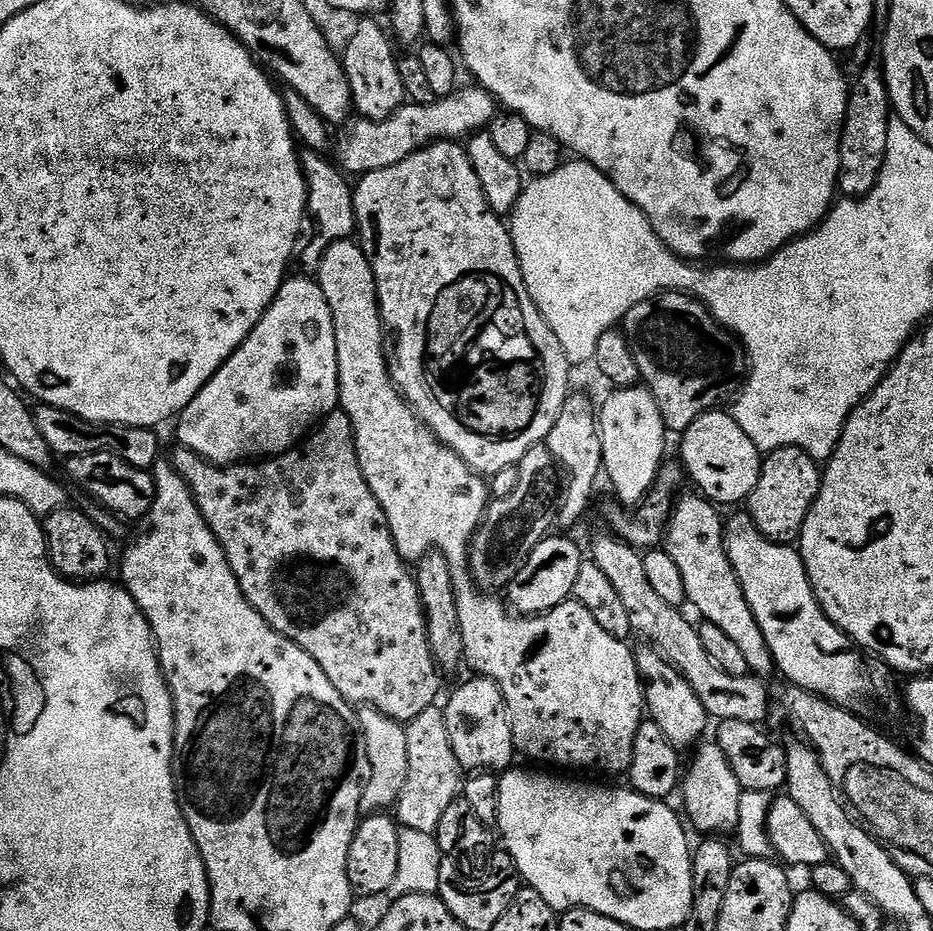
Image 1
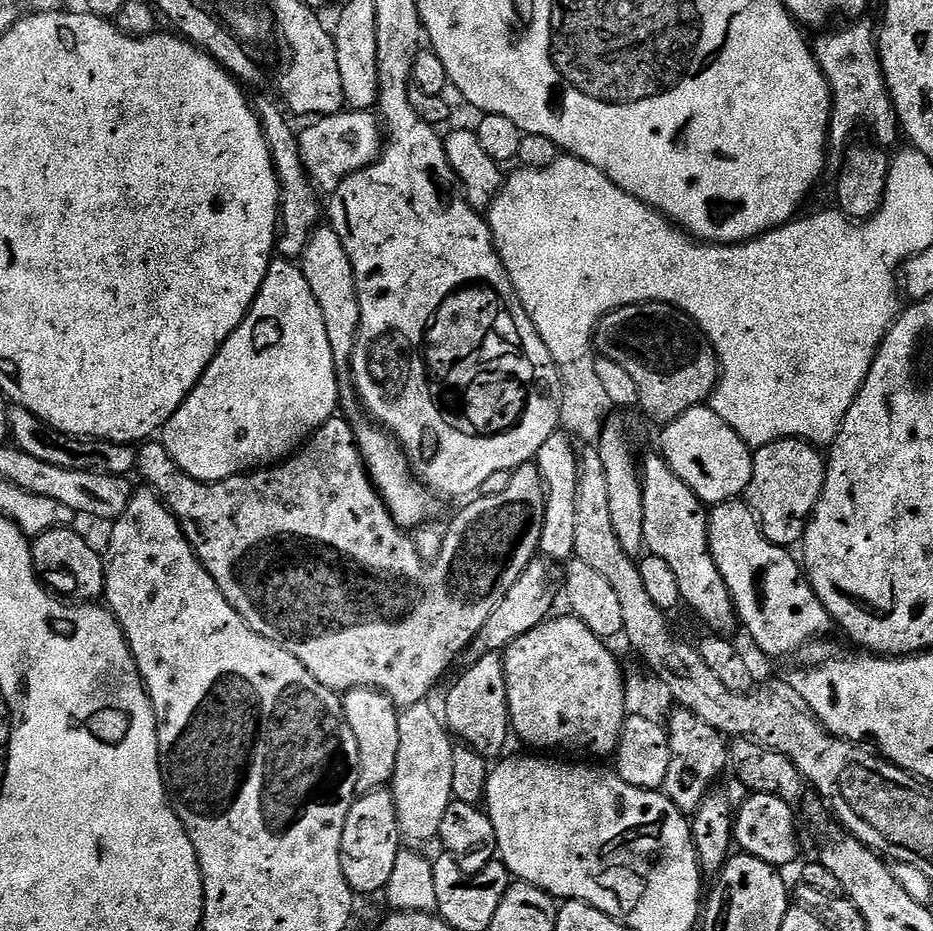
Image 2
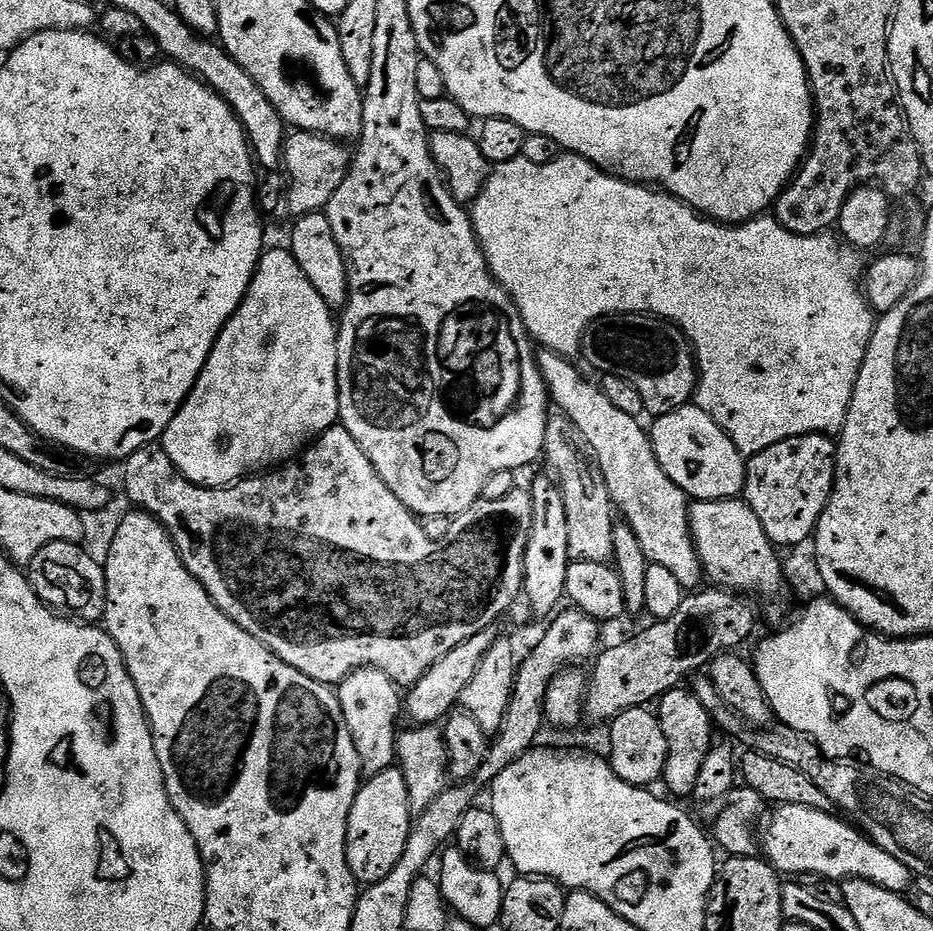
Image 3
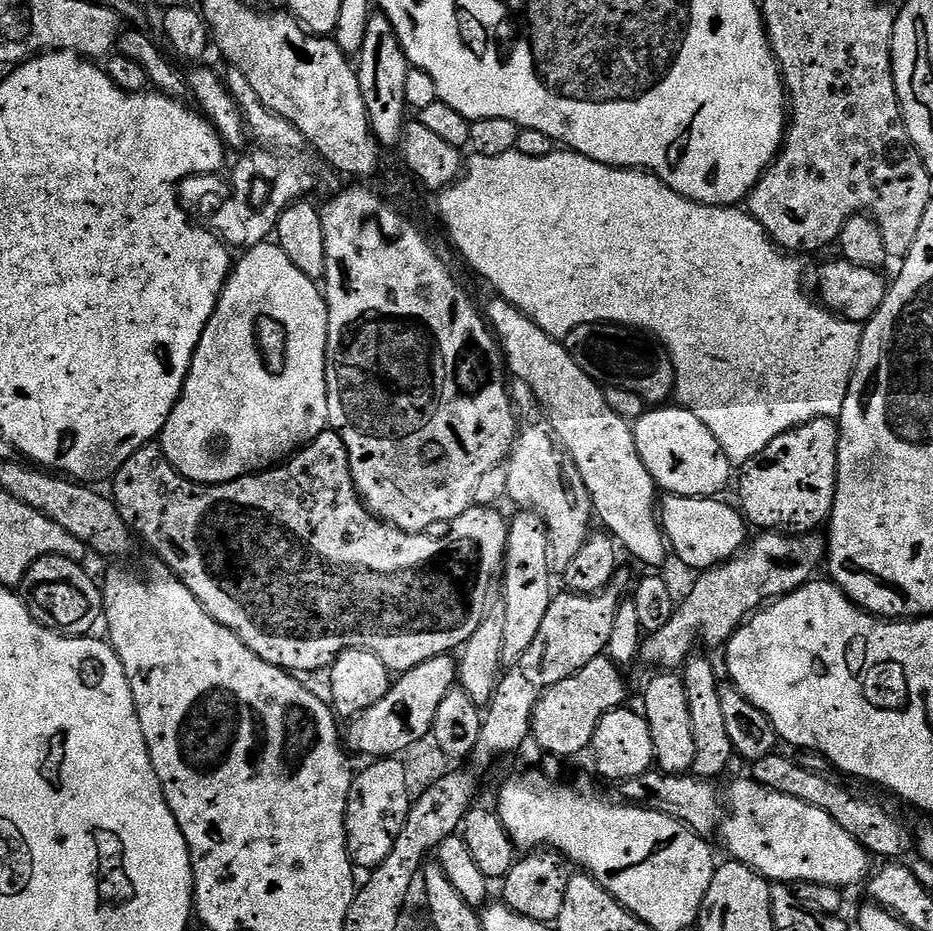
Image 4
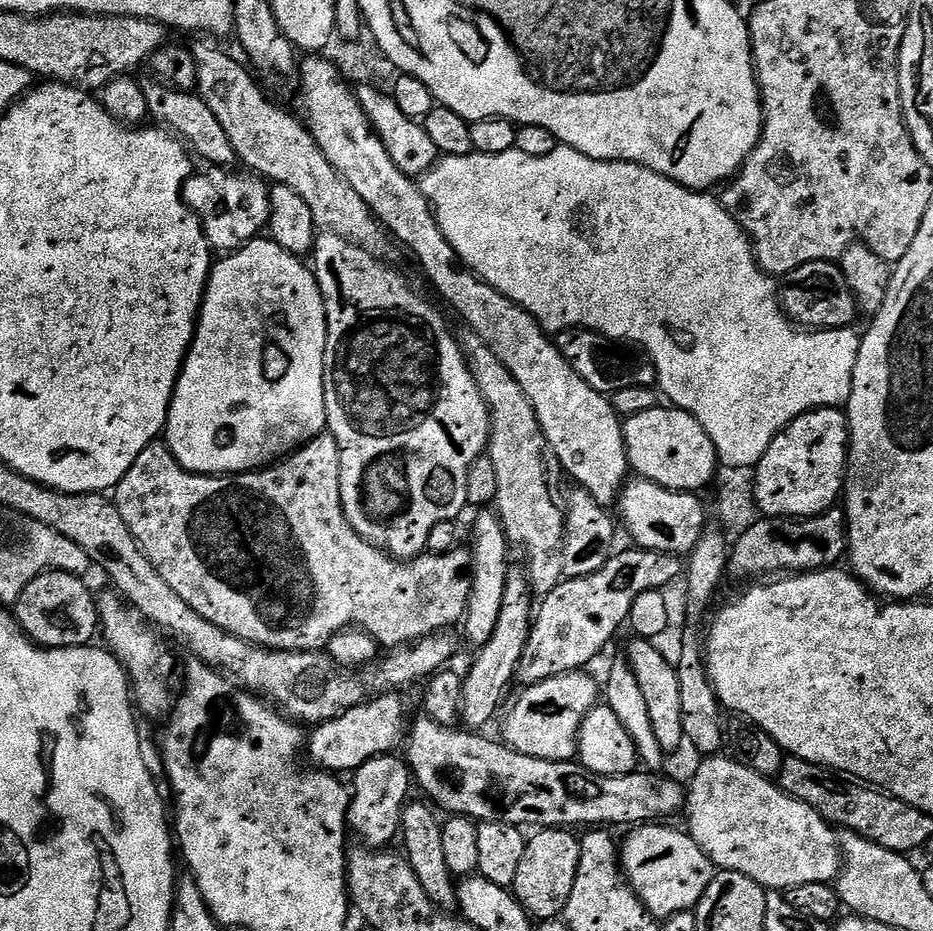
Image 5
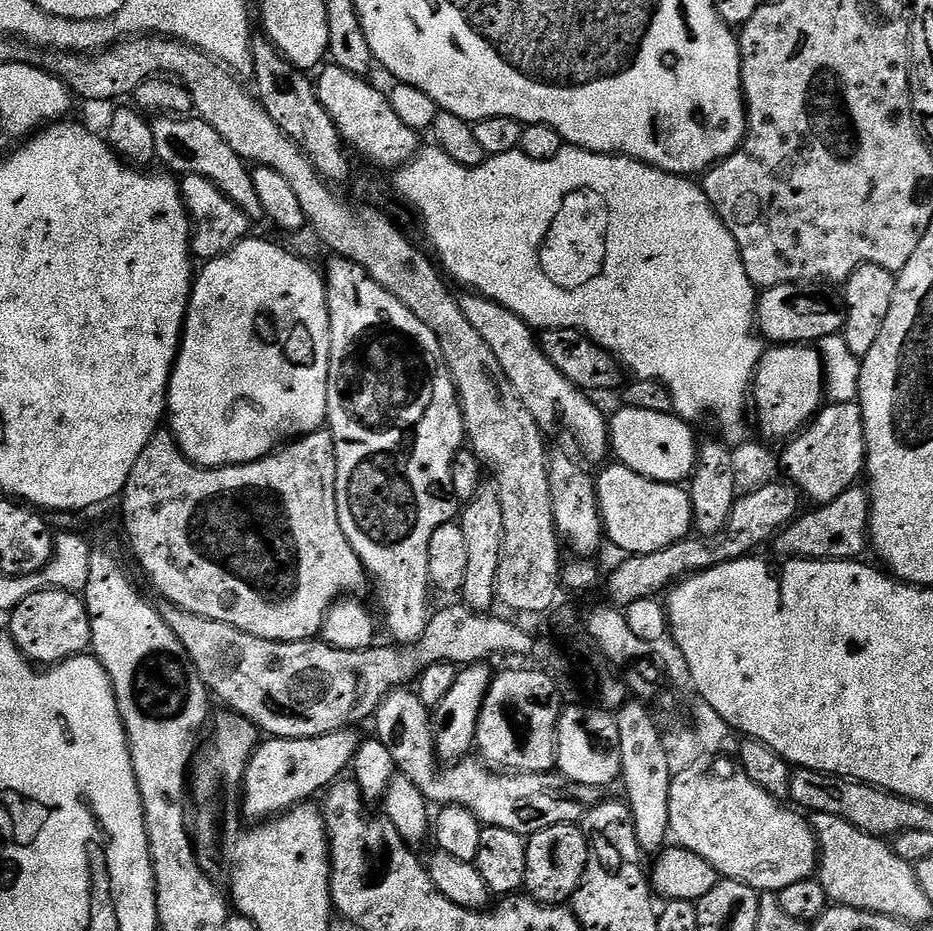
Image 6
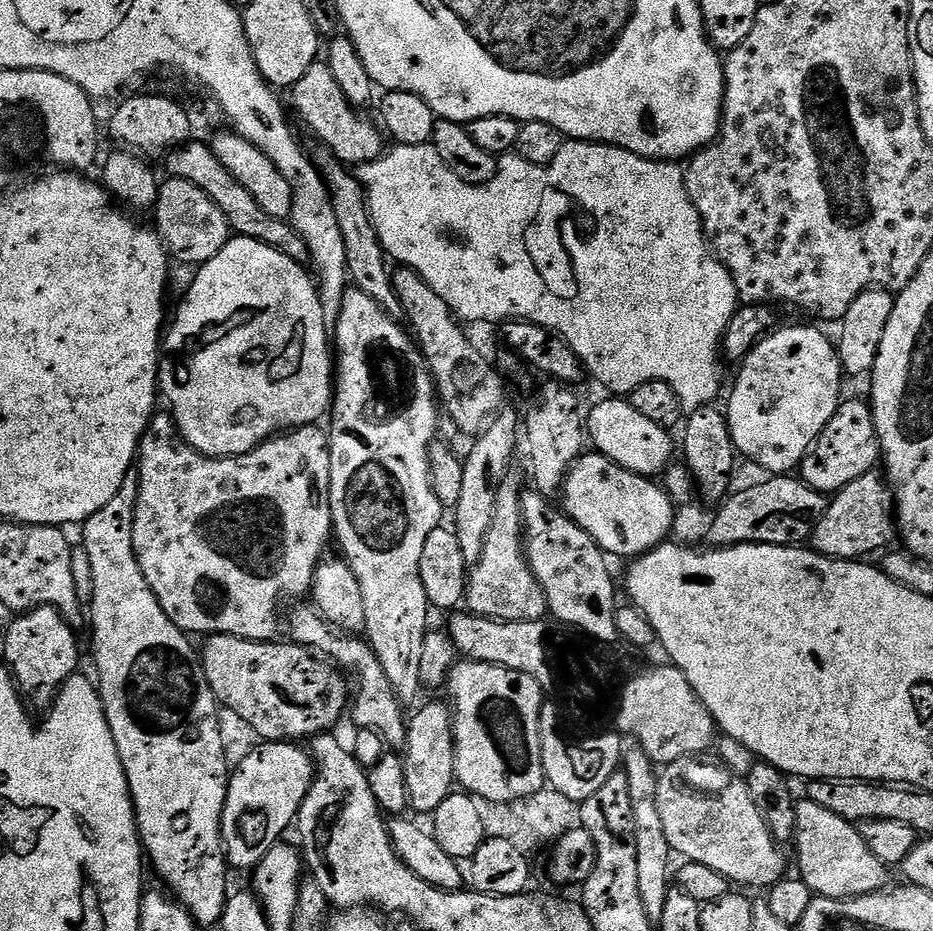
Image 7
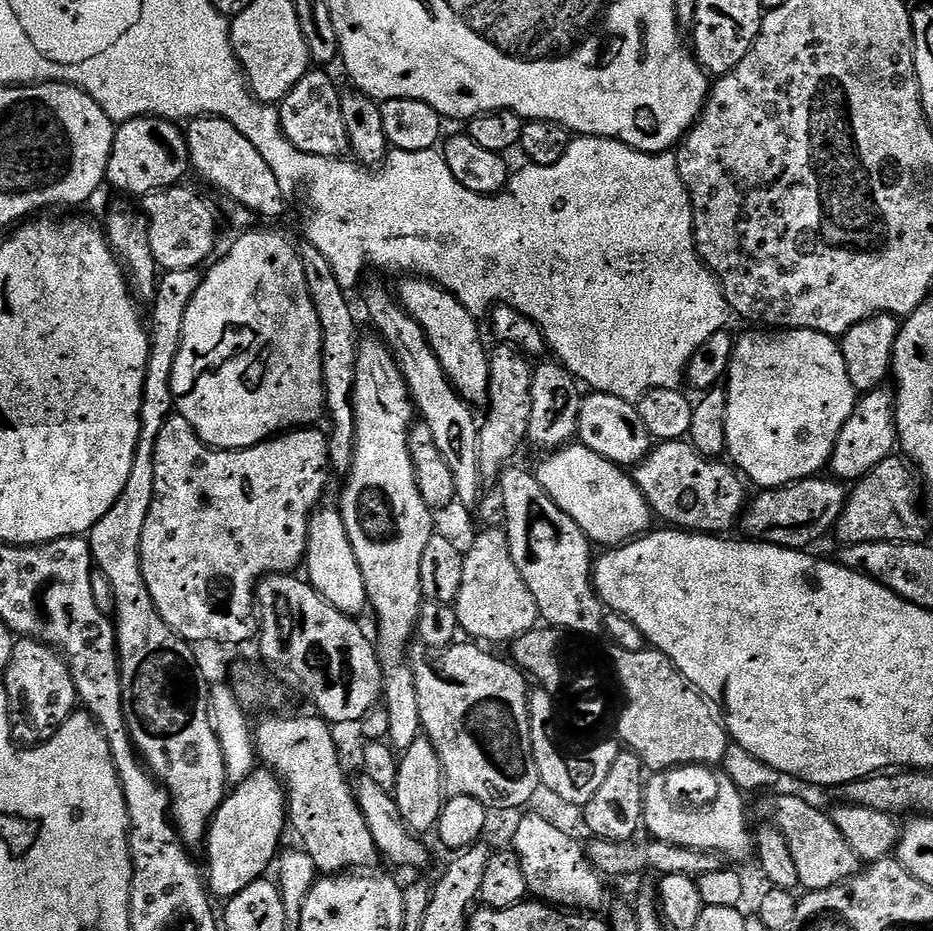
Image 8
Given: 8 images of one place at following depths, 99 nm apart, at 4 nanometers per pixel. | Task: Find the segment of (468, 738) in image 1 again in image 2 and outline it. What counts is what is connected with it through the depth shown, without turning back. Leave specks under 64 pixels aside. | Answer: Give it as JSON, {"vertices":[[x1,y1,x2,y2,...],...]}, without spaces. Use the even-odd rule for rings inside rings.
{"vertices":[[499,655,483,656,480,660,471,661,469,668,457,678,444,700,442,719,449,733,459,743,467,744,468,747,478,750,486,758,500,758,505,755,504,747,510,740,510,721,508,718,508,691,506,690,506,674,504,673,504,661]]}

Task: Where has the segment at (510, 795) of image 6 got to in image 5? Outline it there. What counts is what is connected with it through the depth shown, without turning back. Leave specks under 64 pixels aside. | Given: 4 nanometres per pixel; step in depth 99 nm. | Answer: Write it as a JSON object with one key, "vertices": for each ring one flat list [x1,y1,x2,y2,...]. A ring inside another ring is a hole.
{"vertices":[[427,718,411,725,406,736,406,759,412,770,415,787,425,792,423,795,437,809,445,808,448,814,467,816,469,820,487,822,500,820,503,824,533,824,533,829,559,828,588,824,584,826,612,826,608,824,628,824,639,826,659,821,660,816,676,816,685,811,686,788,676,780,656,780,655,773,637,770,625,776,600,776,585,768,579,762,561,762,530,758,518,754,513,748,499,739,487,740,484,734,473,734,471,731,456,732,455,727,439,724]]}

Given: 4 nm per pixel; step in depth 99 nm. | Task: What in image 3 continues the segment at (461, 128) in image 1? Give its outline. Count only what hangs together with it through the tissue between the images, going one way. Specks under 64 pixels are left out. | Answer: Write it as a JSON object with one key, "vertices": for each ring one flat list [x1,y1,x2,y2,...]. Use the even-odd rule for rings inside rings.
{"vertices":[[296,130,285,135,282,168,288,176,288,188,284,204,293,217,323,211,327,207,348,172,350,152,344,148,347,147,341,141,333,140,331,136,318,136,314,132]]}

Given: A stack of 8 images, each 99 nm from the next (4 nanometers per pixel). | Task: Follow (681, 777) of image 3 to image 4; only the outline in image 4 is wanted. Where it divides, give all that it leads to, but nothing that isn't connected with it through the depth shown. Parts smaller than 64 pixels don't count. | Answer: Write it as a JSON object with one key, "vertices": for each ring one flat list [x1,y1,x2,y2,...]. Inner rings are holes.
{"vertices":[[660,670,644,688,642,715,650,726,650,738,654,738,655,767,666,776,683,776,694,766,694,729,690,726,690,702,686,698,686,686,675,671]]}

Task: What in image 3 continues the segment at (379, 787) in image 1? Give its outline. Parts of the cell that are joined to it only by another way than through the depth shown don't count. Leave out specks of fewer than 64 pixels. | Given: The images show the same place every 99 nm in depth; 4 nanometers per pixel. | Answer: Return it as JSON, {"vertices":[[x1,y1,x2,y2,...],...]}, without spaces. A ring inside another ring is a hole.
{"vertices":[[356,668,346,679,340,681,338,695,342,706,342,714,346,718,346,726,350,730,350,738,354,738,354,750,358,750,361,773,365,777,370,777,382,770,393,767,397,763,398,727,396,728,396,714,398,716,402,710,401,689,389,676,382,674,382,670]]}

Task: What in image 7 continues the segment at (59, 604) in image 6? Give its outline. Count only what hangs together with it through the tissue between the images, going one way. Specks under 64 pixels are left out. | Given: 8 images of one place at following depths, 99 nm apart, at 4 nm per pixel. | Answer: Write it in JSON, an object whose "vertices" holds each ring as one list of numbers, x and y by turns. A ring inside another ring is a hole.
{"vertices":[[49,604,31,608,13,620,16,621,9,626,4,636,3,663,8,665,17,685,25,693,37,692,40,695,33,698,33,704,41,710,47,709,50,700,44,696,51,697,71,676,77,675,80,644,76,641,76,632,68,625,71,624,69,617]]}

